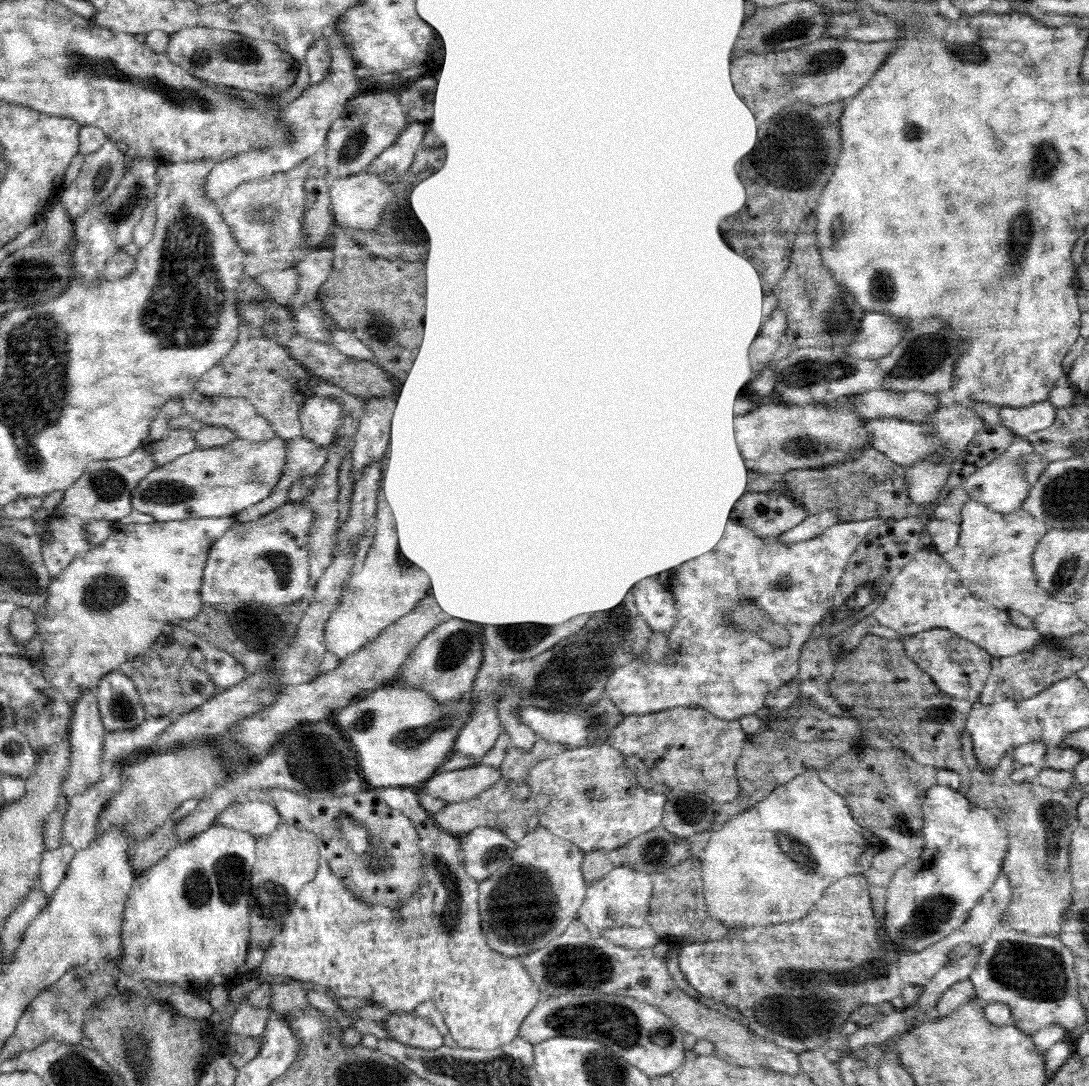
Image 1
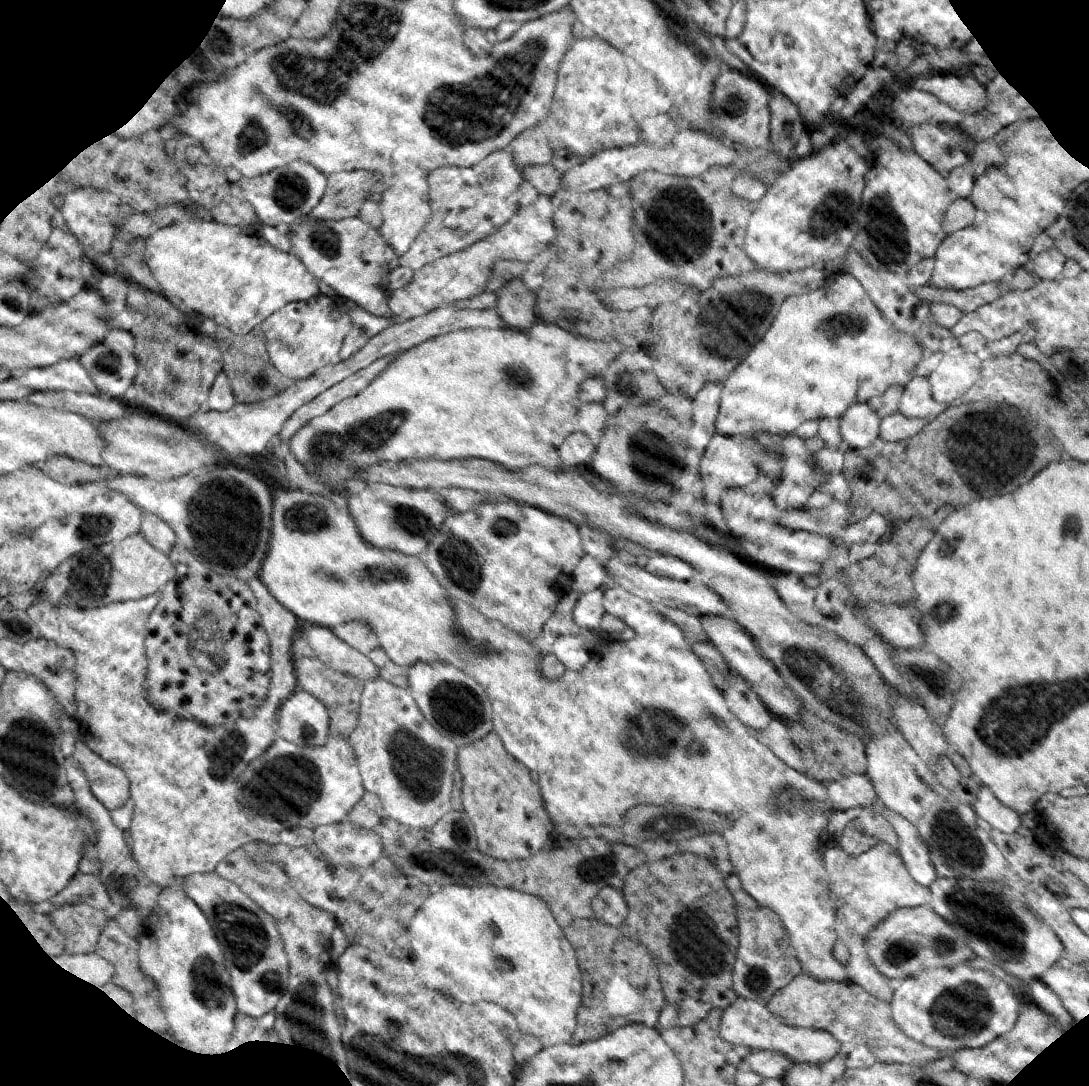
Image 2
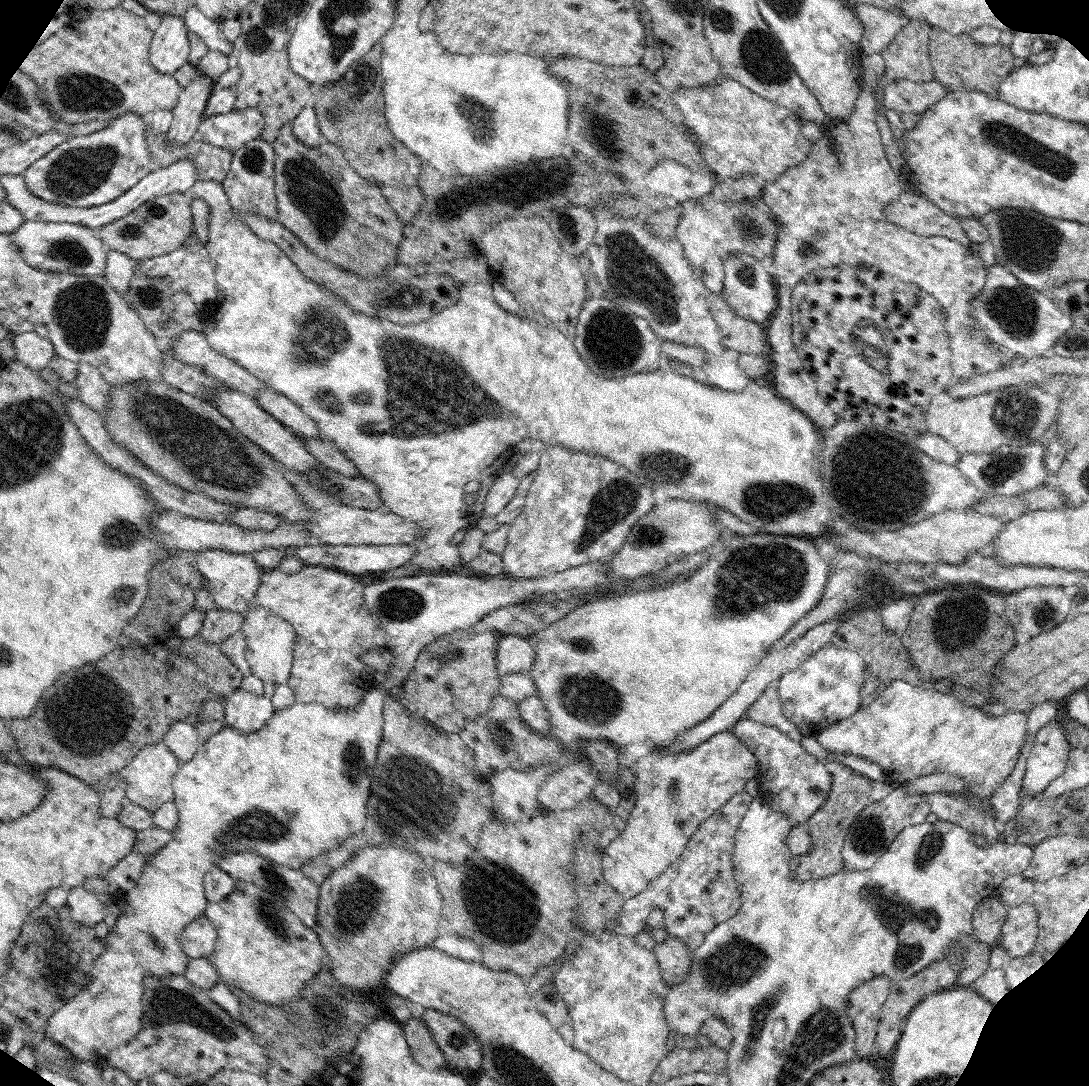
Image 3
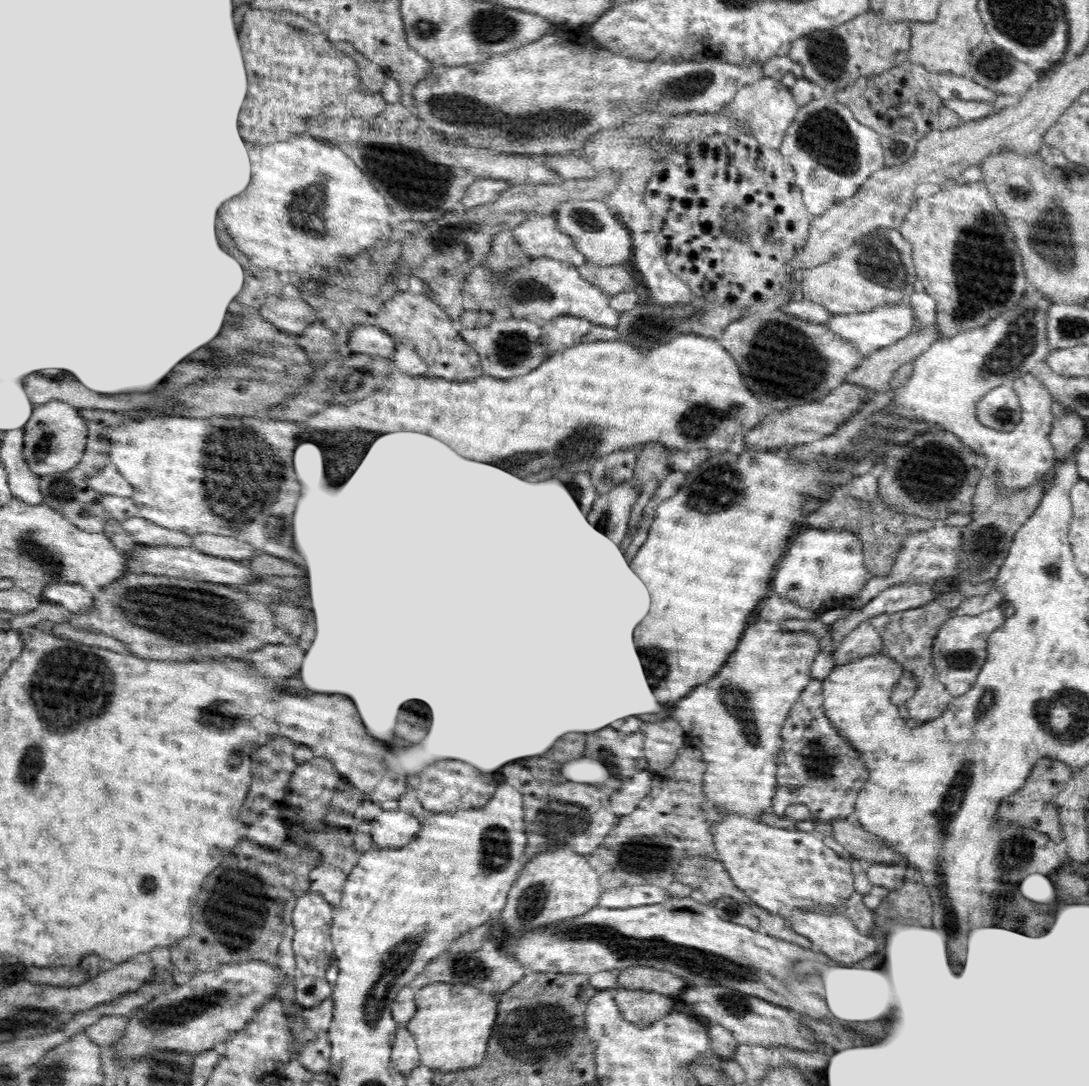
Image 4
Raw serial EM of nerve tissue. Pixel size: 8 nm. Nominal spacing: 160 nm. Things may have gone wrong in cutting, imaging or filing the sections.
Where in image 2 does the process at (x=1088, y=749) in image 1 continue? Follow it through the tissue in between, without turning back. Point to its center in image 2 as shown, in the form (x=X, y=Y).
(x=811, y=1081)

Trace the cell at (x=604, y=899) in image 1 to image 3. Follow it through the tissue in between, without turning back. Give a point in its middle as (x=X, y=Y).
(x=673, y=180)

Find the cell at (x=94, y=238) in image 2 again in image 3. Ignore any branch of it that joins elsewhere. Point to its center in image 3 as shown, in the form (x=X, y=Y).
(x=1081, y=771)

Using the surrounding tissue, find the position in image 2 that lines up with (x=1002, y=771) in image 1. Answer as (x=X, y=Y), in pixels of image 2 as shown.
(x=707, y=1059)

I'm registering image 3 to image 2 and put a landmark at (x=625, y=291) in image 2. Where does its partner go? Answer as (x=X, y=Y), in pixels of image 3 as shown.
(x=528, y=823)

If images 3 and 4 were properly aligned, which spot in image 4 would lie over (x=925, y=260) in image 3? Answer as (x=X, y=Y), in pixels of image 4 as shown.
(x=750, y=116)

